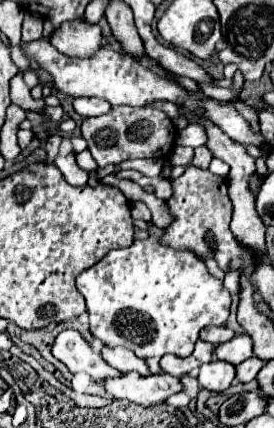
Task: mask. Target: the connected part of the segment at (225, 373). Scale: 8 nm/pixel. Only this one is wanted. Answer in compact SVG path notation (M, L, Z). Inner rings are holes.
M210 361L200 367L198 383L214 393L222 393L230 387L234 379L234 365L226 361Z

